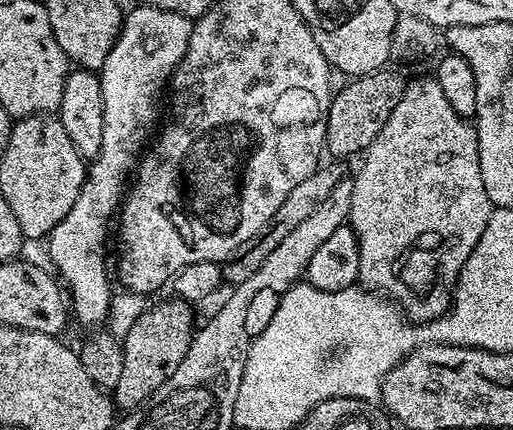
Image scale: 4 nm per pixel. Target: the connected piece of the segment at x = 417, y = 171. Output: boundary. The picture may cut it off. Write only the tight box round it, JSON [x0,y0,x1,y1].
[348,76,492,321]

